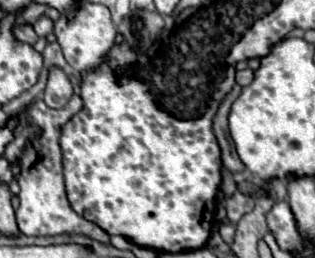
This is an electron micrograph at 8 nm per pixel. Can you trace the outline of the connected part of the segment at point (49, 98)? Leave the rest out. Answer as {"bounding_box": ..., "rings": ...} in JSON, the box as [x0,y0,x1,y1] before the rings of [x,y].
{"bounding_box":[44,66,72,108],"rings":[[[56,66],[50,68],[48,84],[44,90],[44,102],[50,108],[62,108],[70,100],[70,96],[72,96],[72,84],[70,84],[70,78],[66,76],[66,72]]]}

